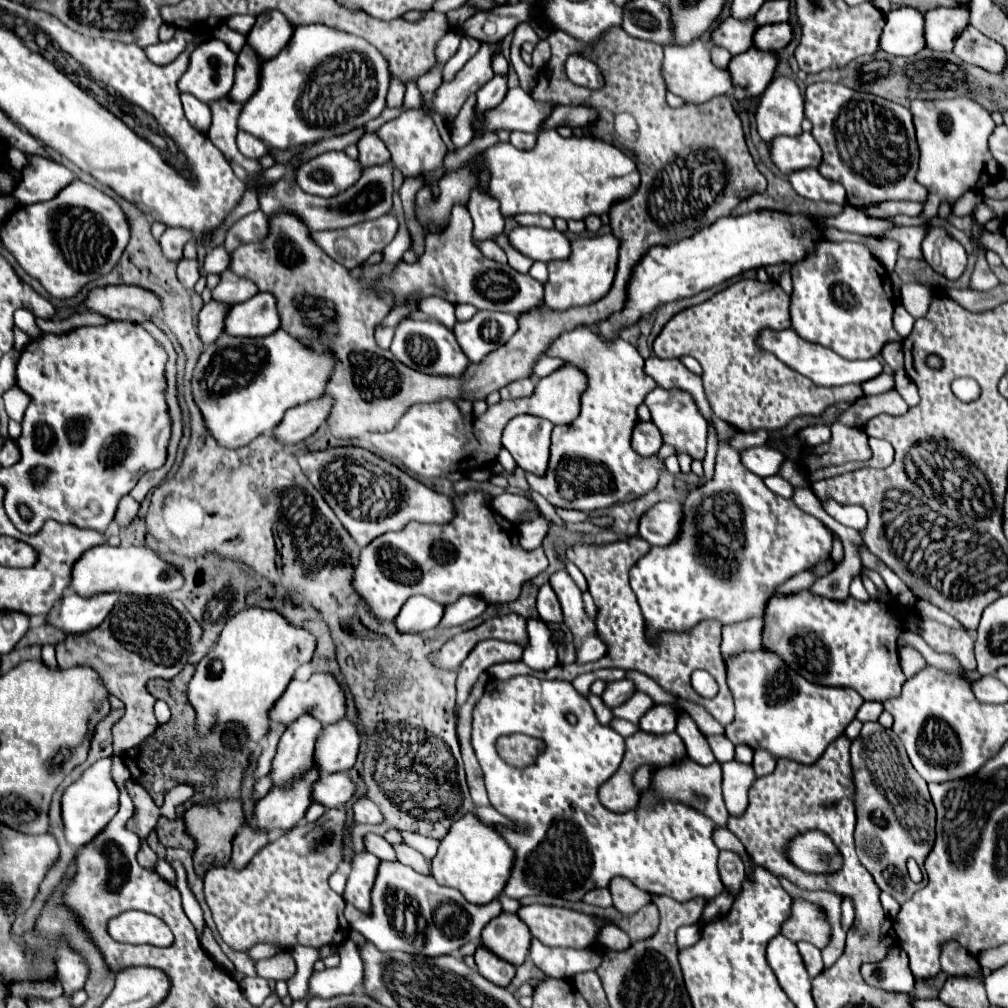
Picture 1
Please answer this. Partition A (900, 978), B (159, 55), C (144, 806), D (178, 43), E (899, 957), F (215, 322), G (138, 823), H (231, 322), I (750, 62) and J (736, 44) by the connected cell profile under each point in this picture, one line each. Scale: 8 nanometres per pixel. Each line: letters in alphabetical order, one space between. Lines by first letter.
A E
B D
C G
F
H
I
J

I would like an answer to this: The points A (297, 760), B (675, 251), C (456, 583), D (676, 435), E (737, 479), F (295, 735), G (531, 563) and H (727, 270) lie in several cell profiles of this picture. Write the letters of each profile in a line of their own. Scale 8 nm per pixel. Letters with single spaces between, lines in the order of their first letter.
A F
B H
C G
D
E

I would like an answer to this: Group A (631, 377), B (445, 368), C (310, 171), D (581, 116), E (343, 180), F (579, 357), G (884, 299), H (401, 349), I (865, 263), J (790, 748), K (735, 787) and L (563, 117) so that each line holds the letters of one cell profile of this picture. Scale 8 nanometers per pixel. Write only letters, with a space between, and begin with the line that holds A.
A F
B H
C E
D L
G I
J
K

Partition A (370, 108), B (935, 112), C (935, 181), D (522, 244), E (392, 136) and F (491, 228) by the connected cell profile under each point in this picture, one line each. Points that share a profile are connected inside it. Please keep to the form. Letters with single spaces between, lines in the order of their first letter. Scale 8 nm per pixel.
A
B C
D
E
F

